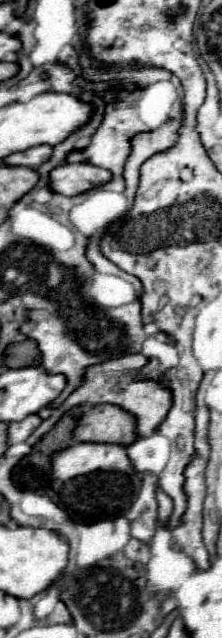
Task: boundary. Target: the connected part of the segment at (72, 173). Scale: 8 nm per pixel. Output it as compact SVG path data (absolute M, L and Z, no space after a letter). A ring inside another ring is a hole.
M62 164L50 172L50 190L62 196L82 194L110 180L110 172L92 164Z

